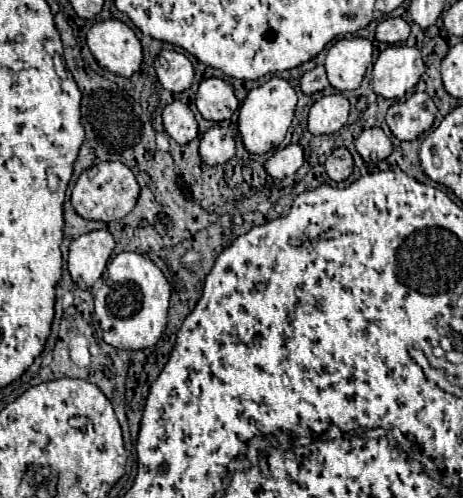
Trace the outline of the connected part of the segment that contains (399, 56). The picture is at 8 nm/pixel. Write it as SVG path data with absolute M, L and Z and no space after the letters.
M395 44L385 48L373 66L373 92L383 98L403 98L419 82L425 64L417 48Z

